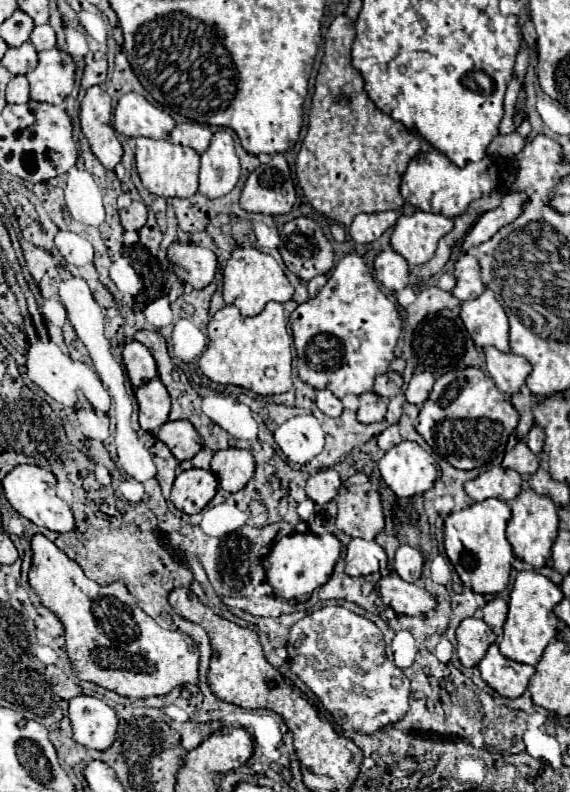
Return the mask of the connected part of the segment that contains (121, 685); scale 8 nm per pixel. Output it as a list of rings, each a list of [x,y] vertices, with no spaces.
[[[36,534],[30,542],[32,546],[32,566],[28,572],[28,582],[38,594],[40,602],[52,610],[58,620],[64,624],[66,652],[68,660],[80,680],[94,682],[102,688],[108,688],[120,696],[128,698],[148,698],[156,694],[168,694],[176,686],[198,684],[198,650],[190,636],[174,630],[166,630],[158,626],[130,596],[128,588],[122,582],[112,582],[108,586],[100,586],[88,576],[84,576],[82,568],[70,560],[54,542],[46,536]]]

